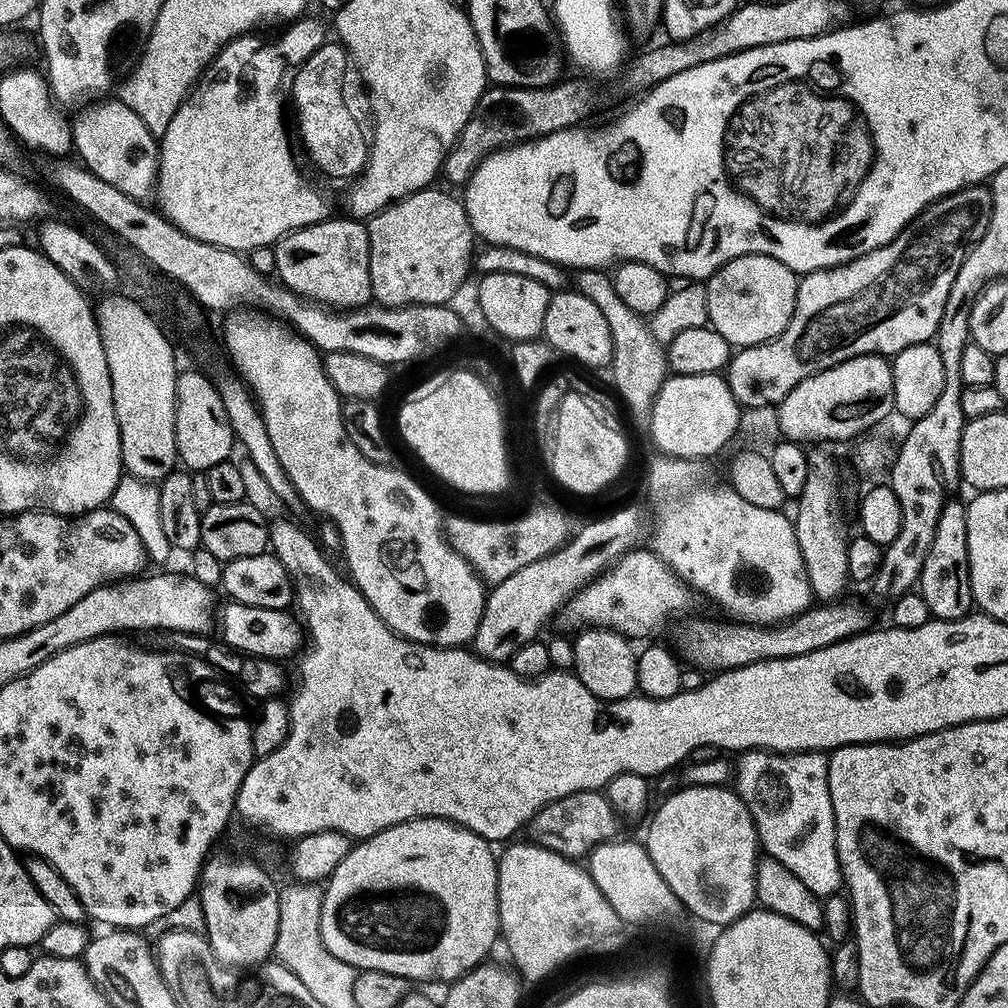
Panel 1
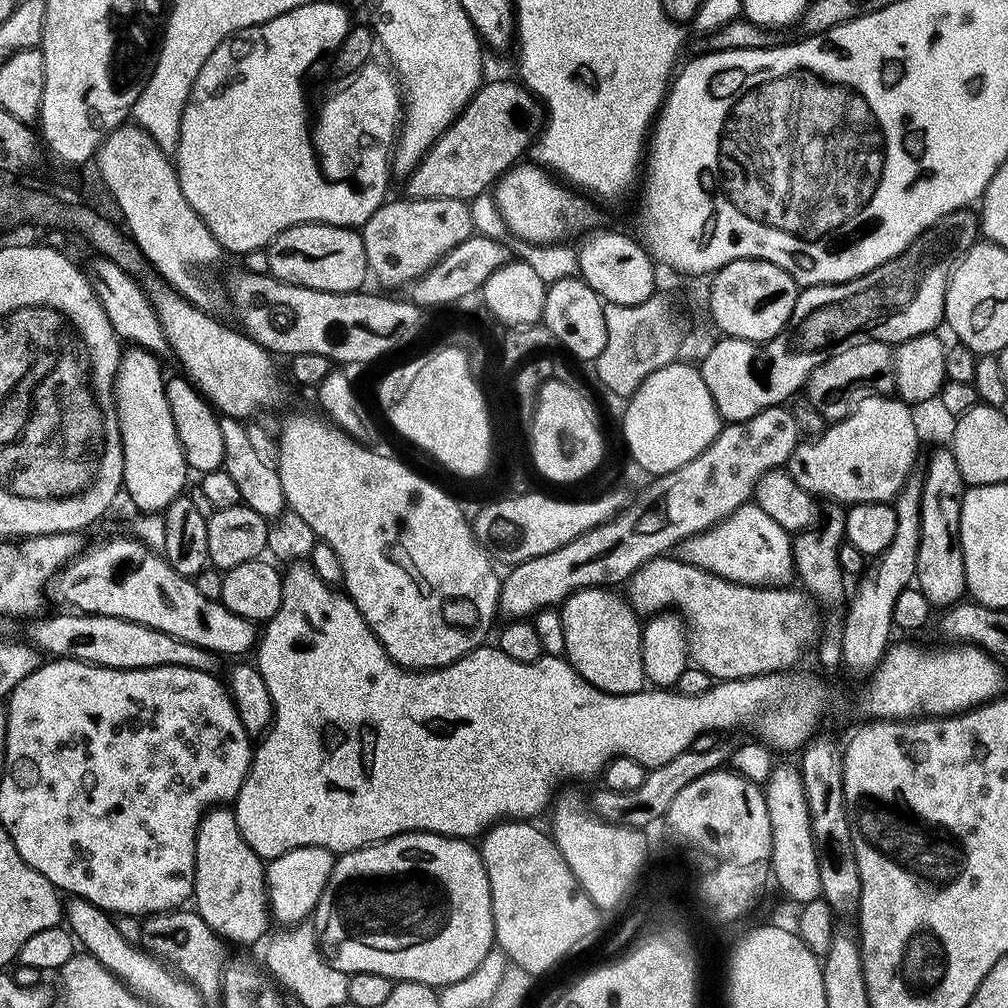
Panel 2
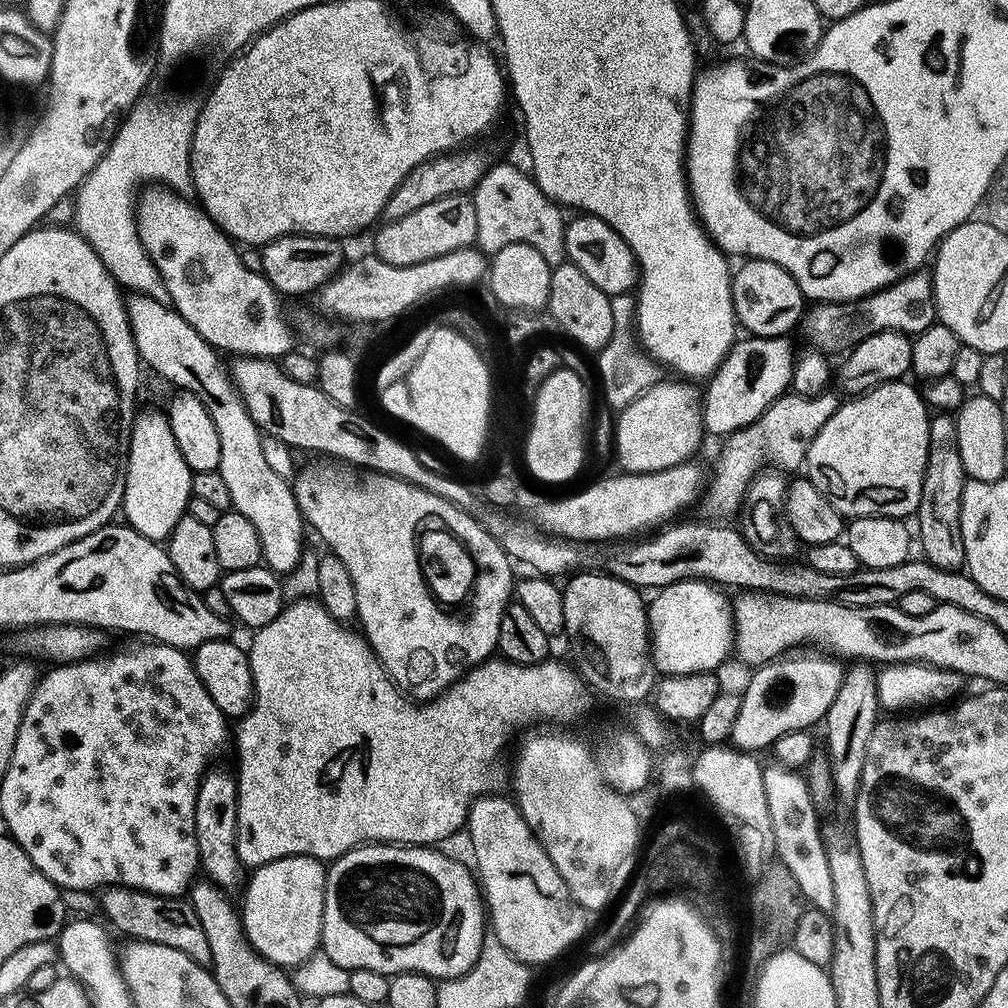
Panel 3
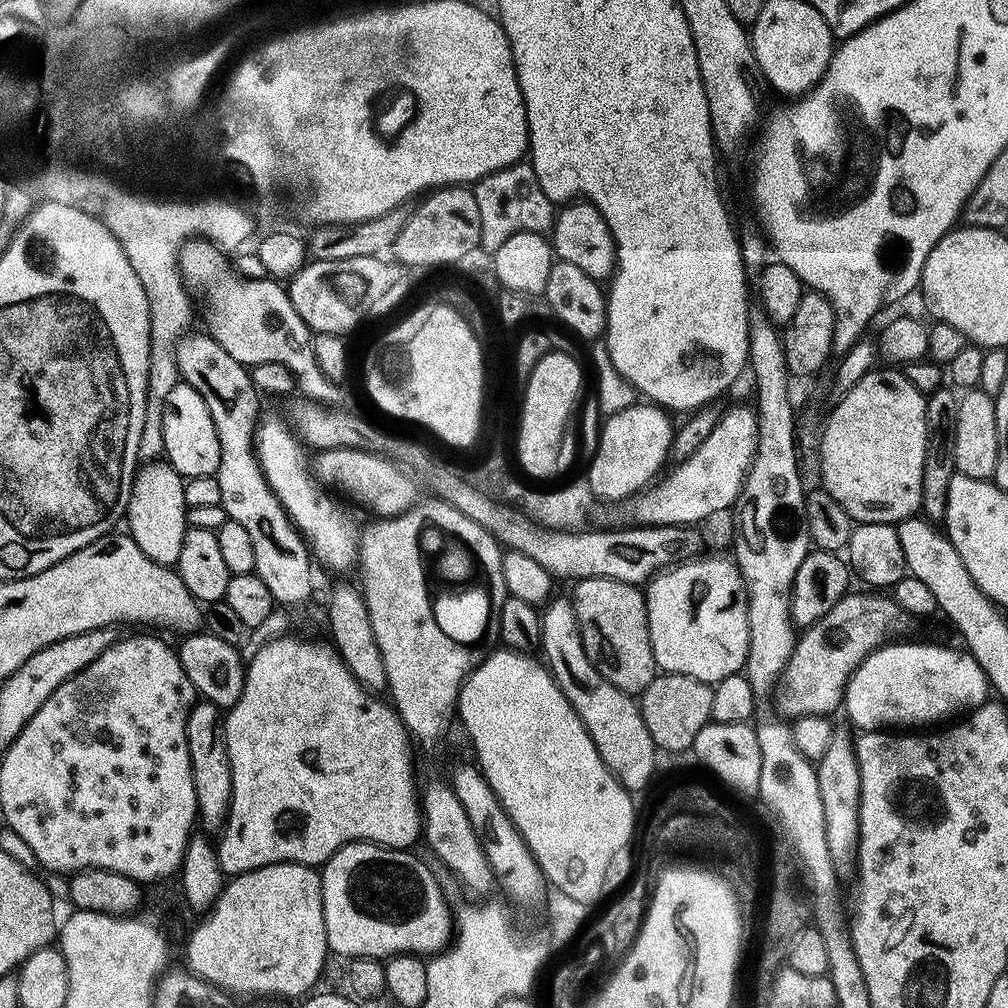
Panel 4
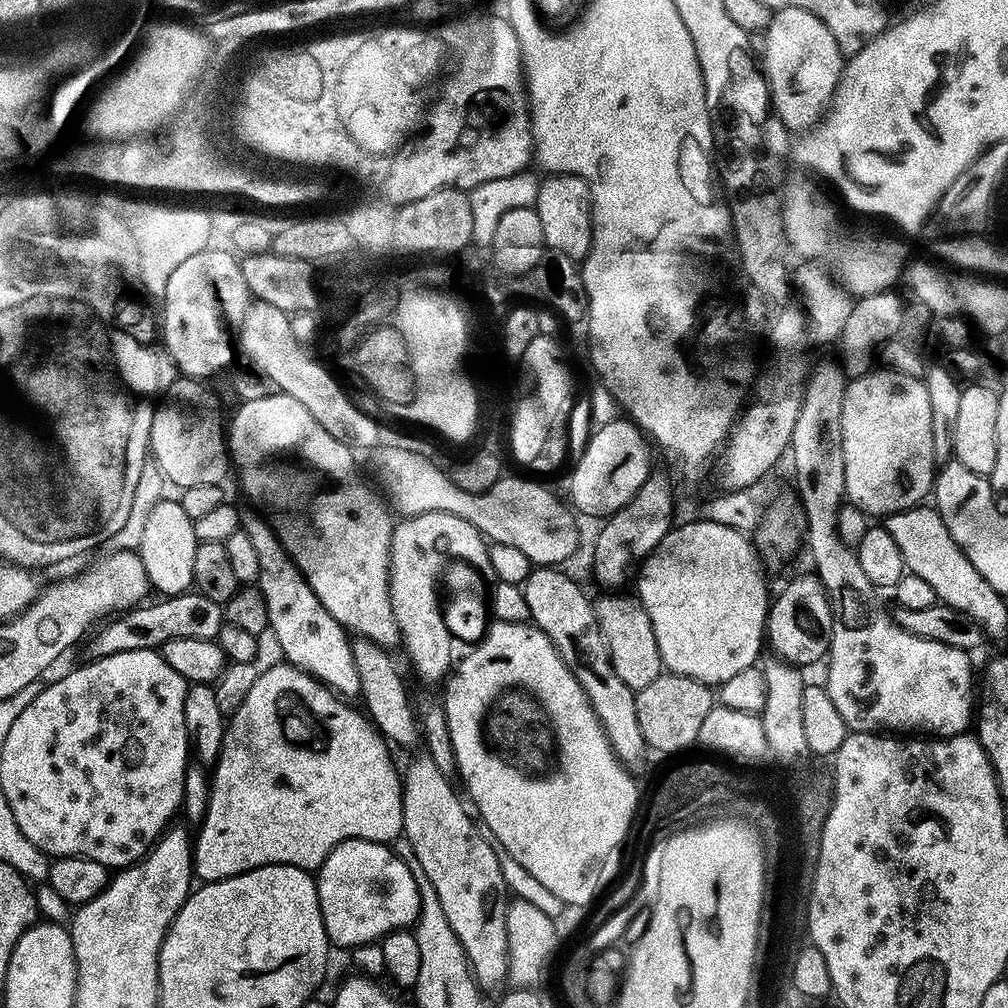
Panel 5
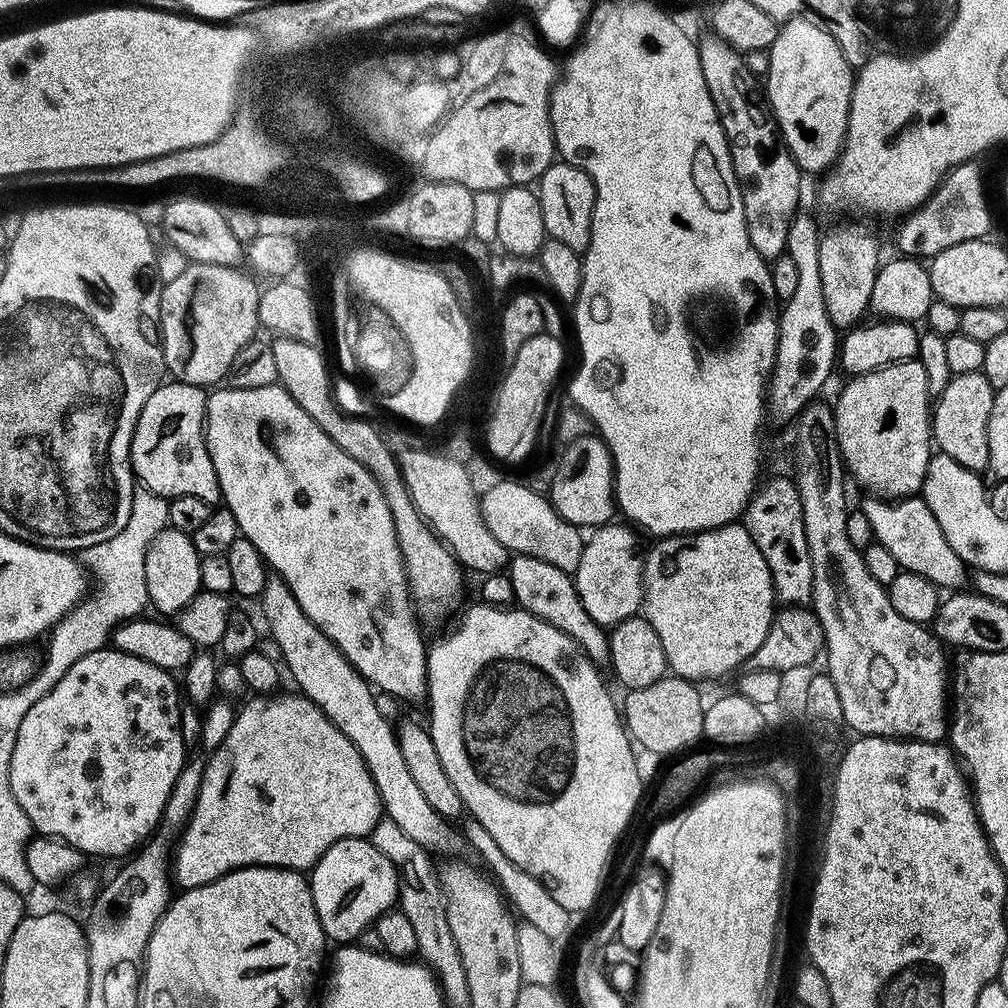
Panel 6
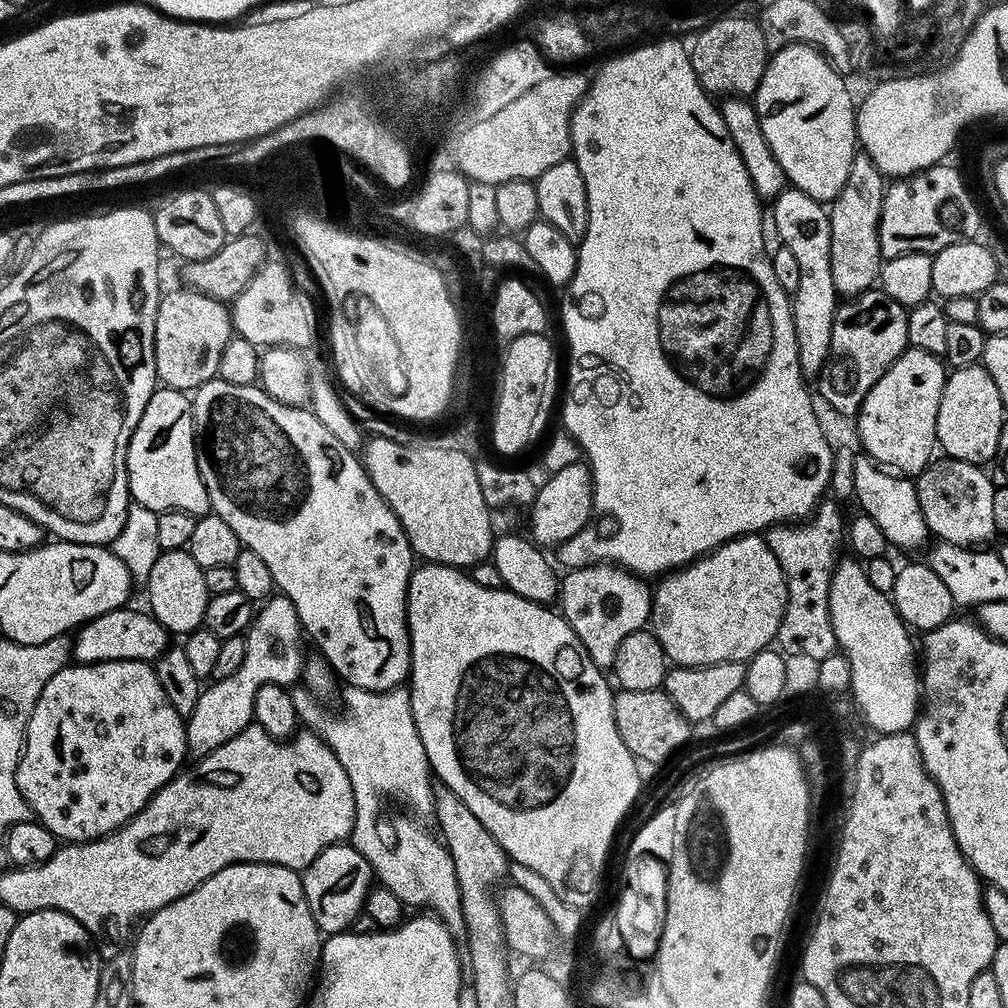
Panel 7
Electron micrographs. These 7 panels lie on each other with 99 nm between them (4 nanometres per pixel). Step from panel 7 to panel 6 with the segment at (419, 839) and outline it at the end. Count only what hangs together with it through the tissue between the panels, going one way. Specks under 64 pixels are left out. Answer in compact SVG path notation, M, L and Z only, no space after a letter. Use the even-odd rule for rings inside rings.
M381 819L375 830L370 834L372 845L396 868L396 875L400 881L398 908L410 918L414 925L414 934L418 934L419 955L423 963L431 968L444 993L445 1001L467 1001L468 987L466 986L466 970L460 968L458 946L454 946L450 934L450 922L446 922L444 896L440 892L440 881L437 869L432 869L433 857L417 842L411 841L390 819Z

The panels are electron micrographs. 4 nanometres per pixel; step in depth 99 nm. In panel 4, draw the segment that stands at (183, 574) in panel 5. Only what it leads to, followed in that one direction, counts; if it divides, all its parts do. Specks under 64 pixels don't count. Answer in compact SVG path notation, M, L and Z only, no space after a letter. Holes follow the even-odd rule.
M167 462L143 465L137 471L135 480L132 481L132 493L126 513L126 525L128 524L126 528L131 538L141 548L142 553L156 563L175 566L178 562L178 556L182 554L182 538L189 529L188 508L184 502L184 482L185 477L178 475L172 469L172 465Z

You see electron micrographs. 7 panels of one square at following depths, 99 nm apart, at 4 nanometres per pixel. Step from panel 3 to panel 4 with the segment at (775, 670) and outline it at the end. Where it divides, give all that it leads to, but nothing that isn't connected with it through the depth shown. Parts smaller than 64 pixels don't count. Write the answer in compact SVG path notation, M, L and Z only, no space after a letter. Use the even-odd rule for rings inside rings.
M872 590L864 592L853 591L846 594L816 624L803 629L799 633L793 652L789 656L788 664L779 675L779 681L774 688L774 701L781 717L797 718L801 716L827 717L830 712L841 707L844 692L848 689L848 680L852 677L852 671L868 655L885 643L887 632L908 632L914 623L914 617L897 604L888 594L877 594Z

